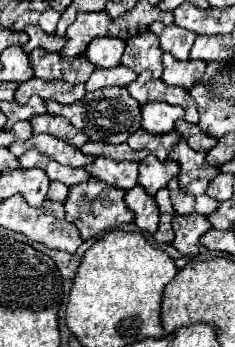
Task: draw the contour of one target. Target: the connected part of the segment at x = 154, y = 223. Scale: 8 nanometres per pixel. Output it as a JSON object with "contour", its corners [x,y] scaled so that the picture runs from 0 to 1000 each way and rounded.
{"contour":[[[600,536],[540,548],[532,588],[574,611],[574,646],[617,669],[660,674],[660,663],[677,651],[677,599],[668,599],[660,576],[643,565],[626,565]]]}

